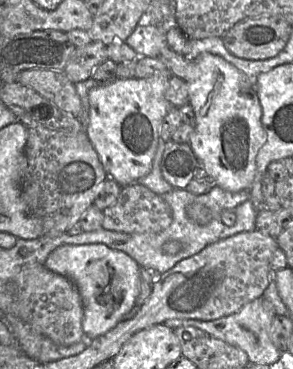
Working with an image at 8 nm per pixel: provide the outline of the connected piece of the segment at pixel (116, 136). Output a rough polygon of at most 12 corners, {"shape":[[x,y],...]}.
{"shape":[[170,77],[89,91],[85,132],[121,187],[152,170]]}

